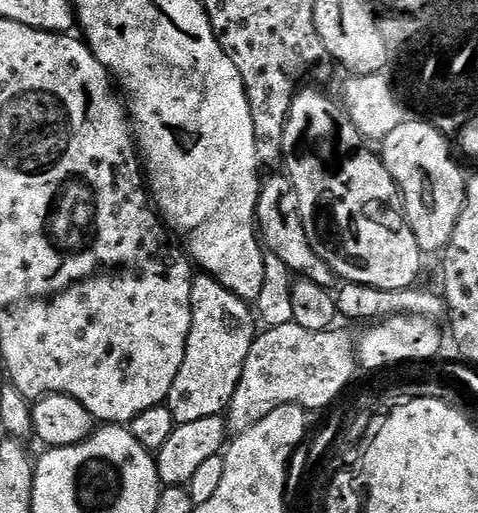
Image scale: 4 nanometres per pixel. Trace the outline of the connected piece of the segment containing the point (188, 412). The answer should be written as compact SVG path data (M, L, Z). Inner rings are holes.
M194 276L191 287L191 331L187 335L185 362L183 367L179 367L179 375L175 375L175 383L171 383L167 398L171 415L175 415L178 425L195 423L195 419L219 417L228 410L231 395L235 395L235 387L239 387L239 379L243 375L243 363L258 332L259 325L250 302L244 301L211 276Z

